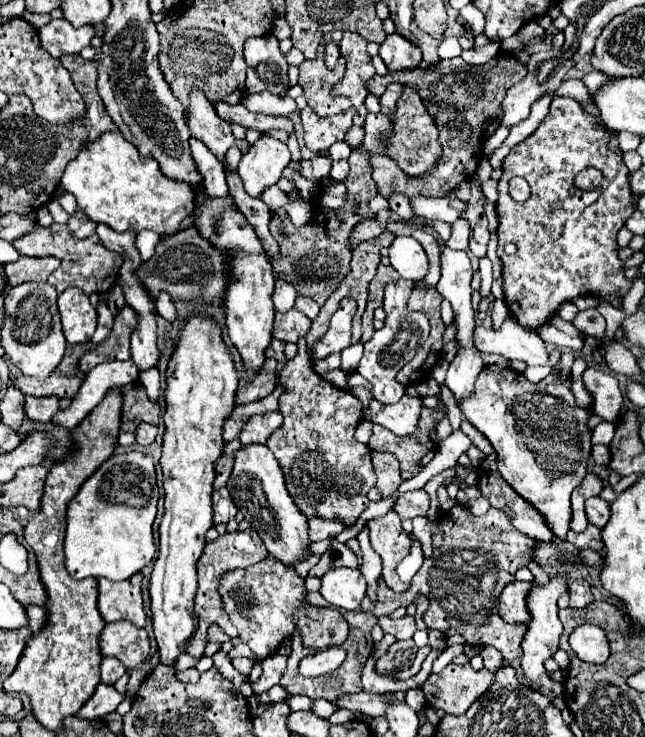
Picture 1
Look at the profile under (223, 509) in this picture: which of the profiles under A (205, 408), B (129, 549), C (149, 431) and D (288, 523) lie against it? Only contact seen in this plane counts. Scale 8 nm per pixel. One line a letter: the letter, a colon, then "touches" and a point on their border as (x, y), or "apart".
A: touches (212, 507)
B: apart
C: apart
D: touches (232, 498)

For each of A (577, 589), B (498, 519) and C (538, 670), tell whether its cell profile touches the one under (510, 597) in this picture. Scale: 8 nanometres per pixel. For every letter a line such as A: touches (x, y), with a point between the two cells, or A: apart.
A: apart
B: touches (497, 606)
C: touches (527, 603)

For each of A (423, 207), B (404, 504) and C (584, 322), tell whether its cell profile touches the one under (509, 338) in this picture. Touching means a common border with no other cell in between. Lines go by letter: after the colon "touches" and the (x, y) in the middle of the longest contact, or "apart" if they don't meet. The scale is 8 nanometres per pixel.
A: apart
B: apart
C: apart

